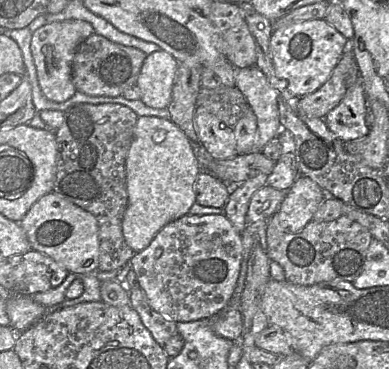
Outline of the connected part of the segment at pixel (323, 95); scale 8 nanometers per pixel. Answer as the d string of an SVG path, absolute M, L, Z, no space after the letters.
M351 48L343 52L341 59L334 68L329 79L315 92L300 97L298 111L300 115L307 118L324 119L326 115L334 109L344 98L348 88L359 79L359 68Z

